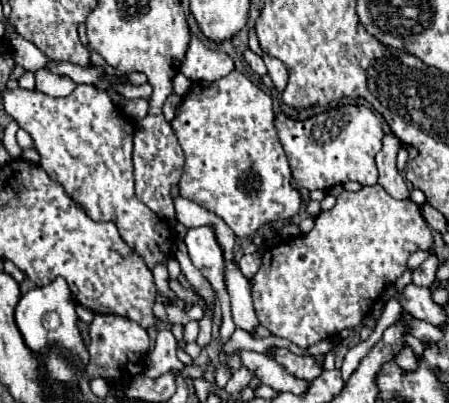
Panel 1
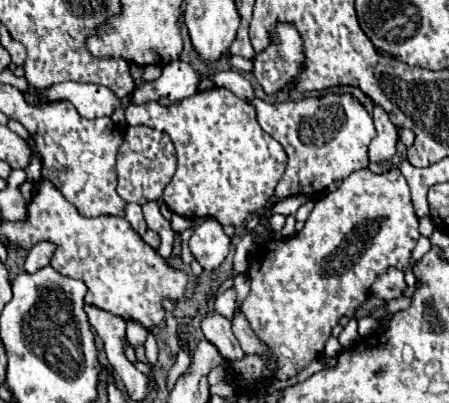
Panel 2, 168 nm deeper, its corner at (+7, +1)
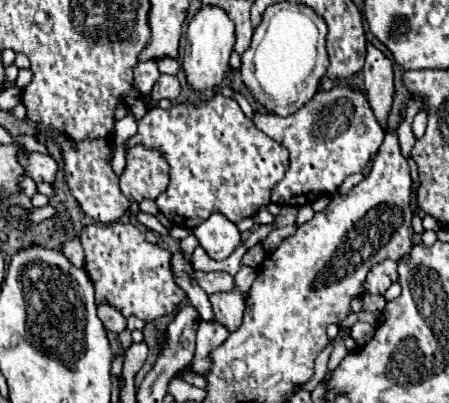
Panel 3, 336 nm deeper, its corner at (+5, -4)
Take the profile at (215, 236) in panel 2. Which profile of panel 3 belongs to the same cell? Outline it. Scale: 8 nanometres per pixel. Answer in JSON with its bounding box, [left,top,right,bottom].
[194,214,240,260]

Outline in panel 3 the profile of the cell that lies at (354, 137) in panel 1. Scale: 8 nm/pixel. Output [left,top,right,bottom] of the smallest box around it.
[252,86,384,206]

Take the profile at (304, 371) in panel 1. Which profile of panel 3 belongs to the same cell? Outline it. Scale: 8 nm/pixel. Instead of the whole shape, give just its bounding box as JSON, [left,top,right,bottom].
[210,266,256,332]

